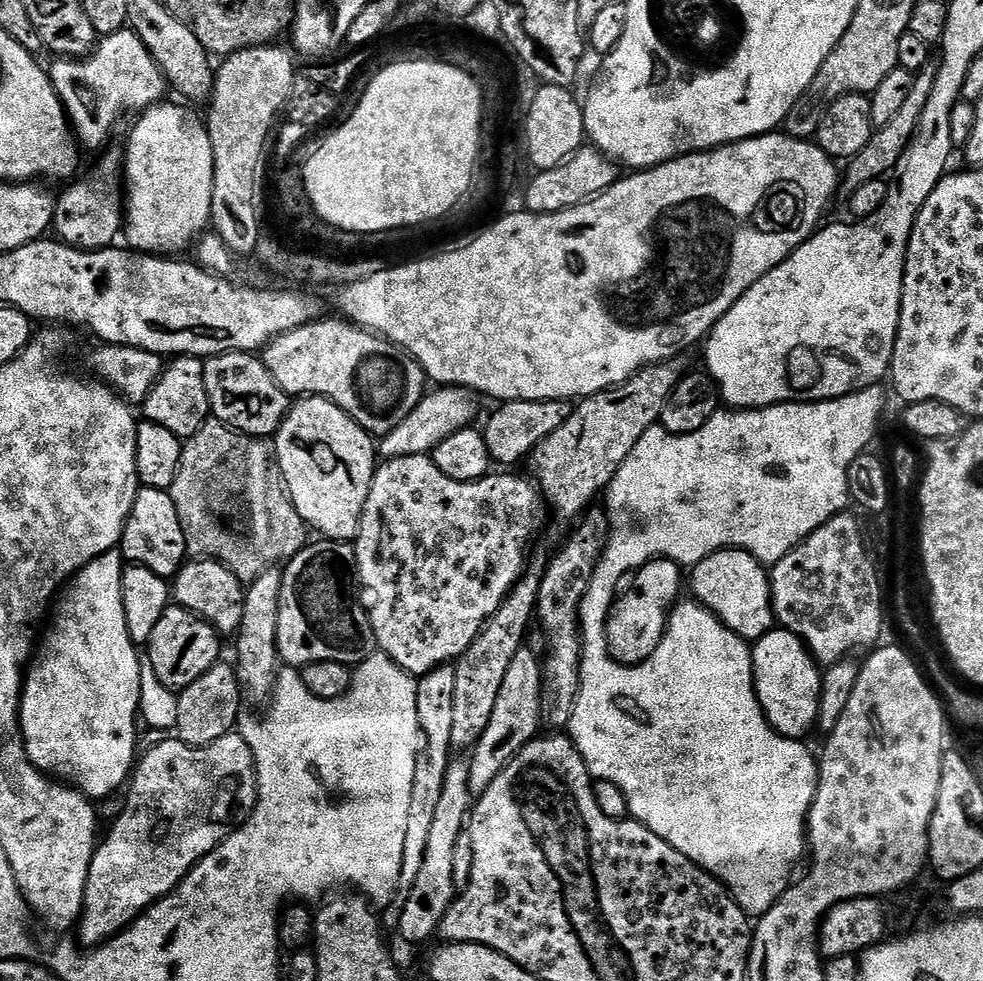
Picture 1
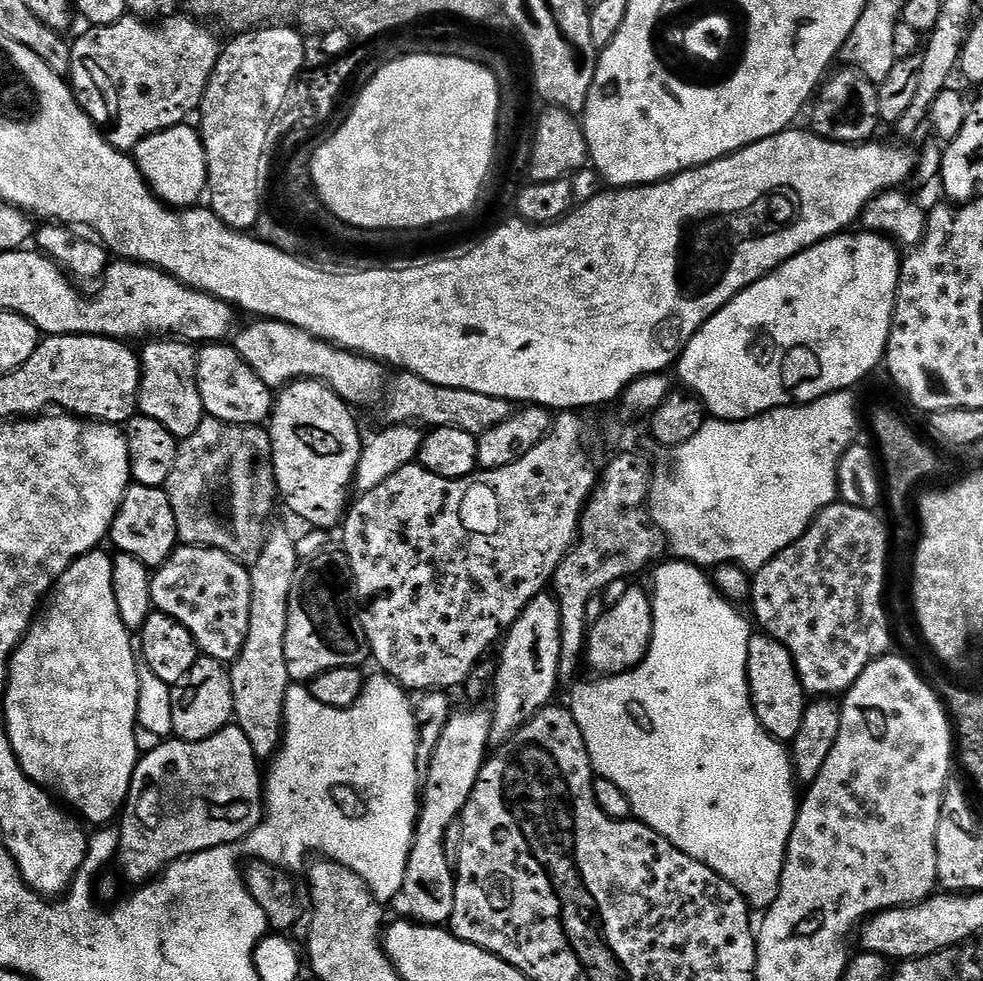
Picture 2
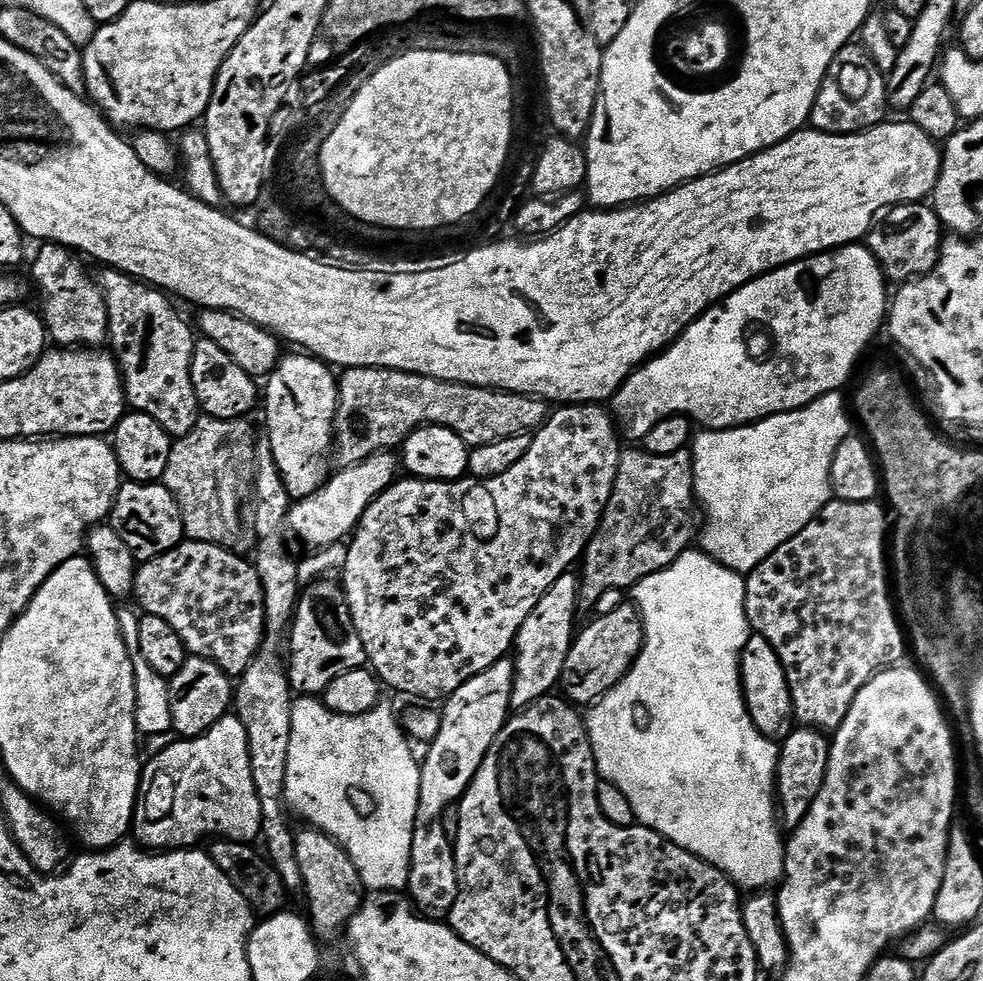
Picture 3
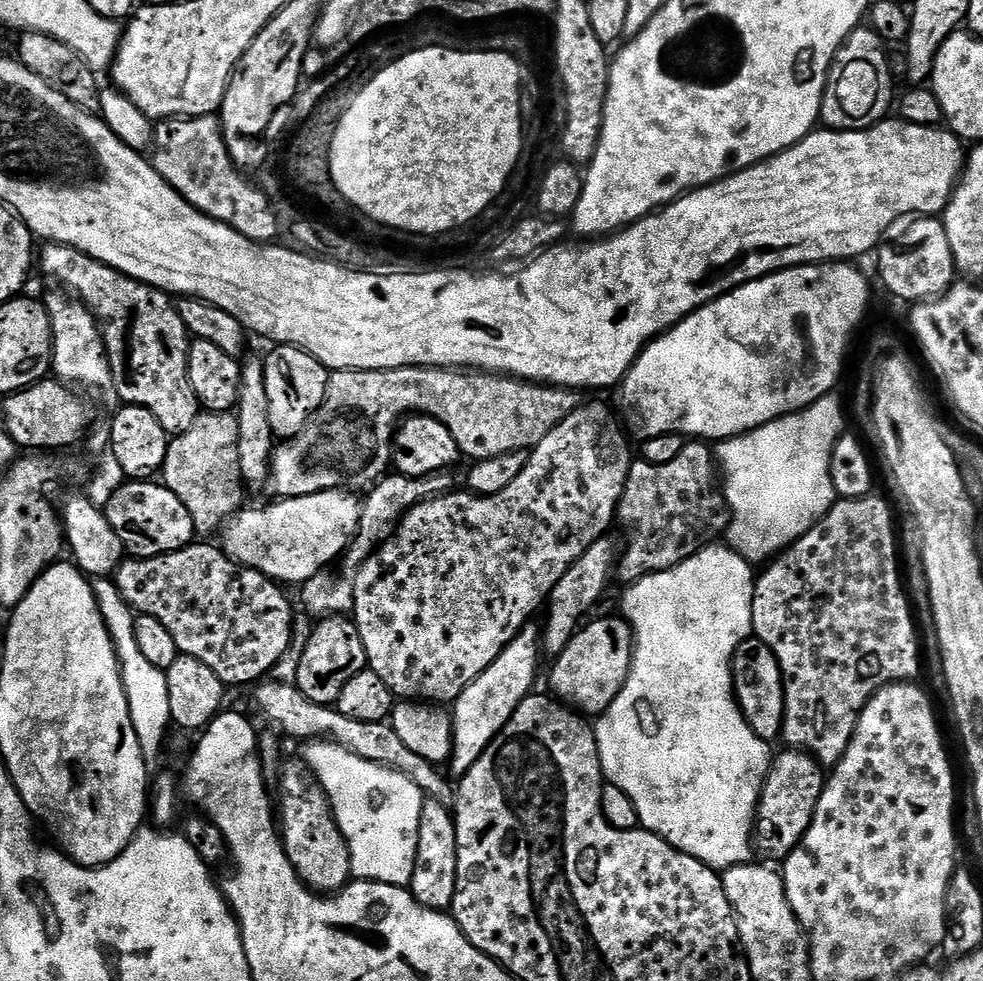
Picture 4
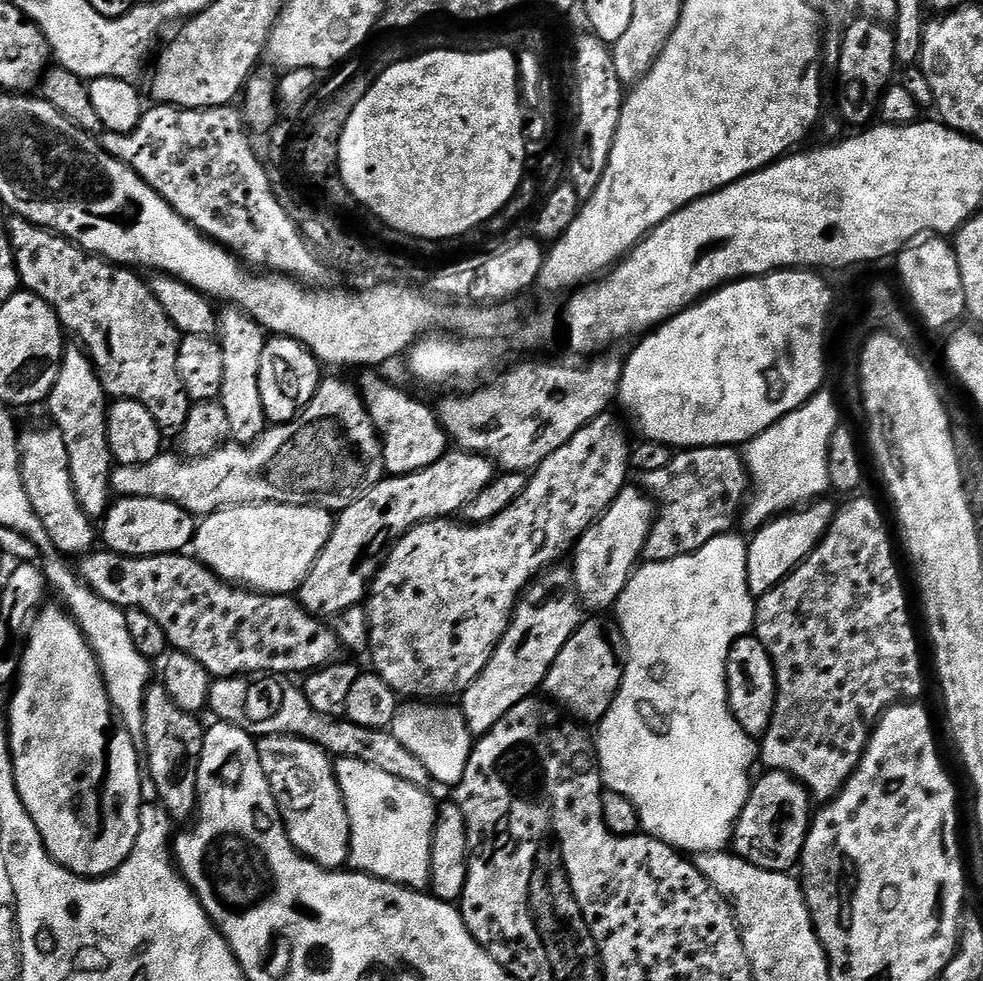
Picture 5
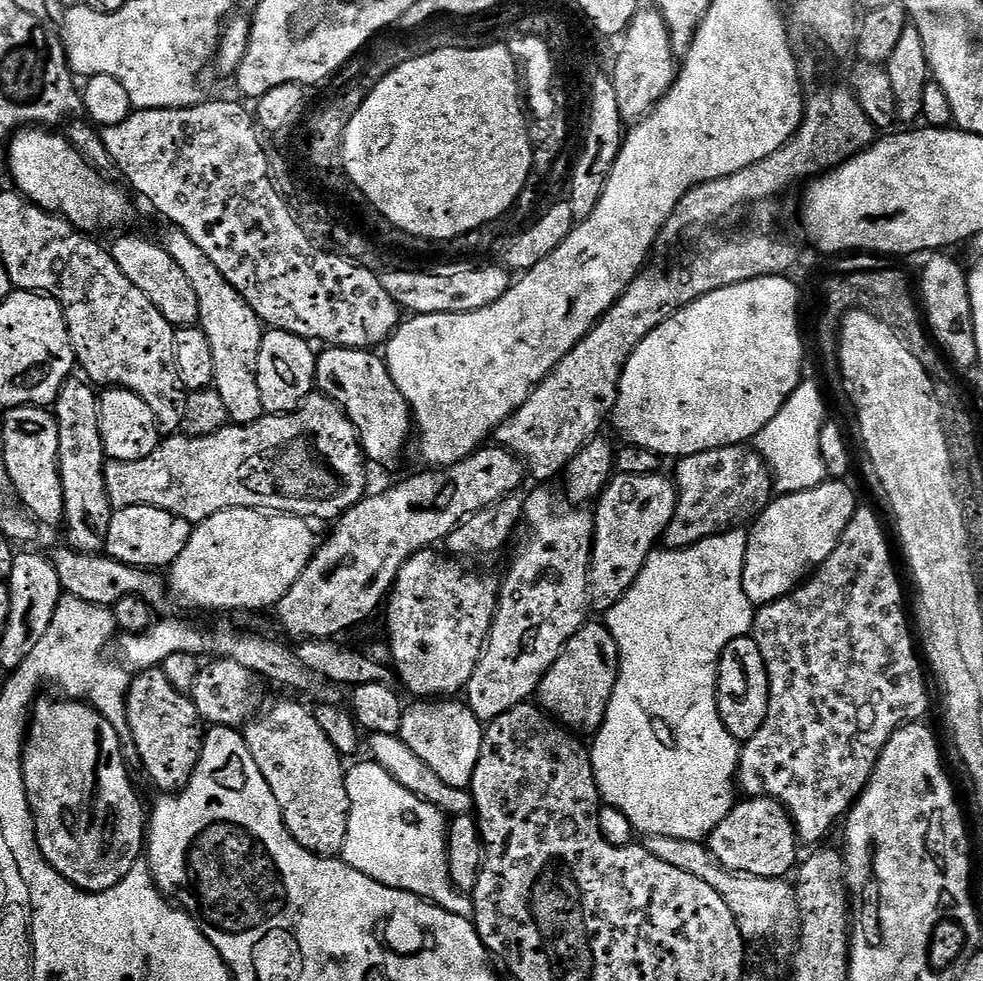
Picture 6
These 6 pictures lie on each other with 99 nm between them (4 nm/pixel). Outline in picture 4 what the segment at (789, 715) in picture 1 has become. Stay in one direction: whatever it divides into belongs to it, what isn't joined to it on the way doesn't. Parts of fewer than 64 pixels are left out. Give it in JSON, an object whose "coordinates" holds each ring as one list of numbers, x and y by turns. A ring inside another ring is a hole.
{"coordinates":[[755,638,741,642,732,656,732,687,736,689,736,701,754,734,769,742,779,741,784,730,784,679,770,646]]}

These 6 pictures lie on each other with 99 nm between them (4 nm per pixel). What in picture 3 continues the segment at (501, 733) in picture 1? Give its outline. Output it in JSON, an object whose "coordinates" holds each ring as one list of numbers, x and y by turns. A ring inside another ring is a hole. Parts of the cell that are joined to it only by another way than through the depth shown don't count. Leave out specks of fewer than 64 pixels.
{"coordinates":[[569,570,562,574,562,578,558,578,558,582,554,582,554,586,550,586,550,590,546,590,546,594,542,594,542,598,538,598,538,606,534,606,534,610,530,610,529,616,526,617,526,622,522,622,522,630,518,630,514,645,516,669,512,679,513,709,523,710,527,708,535,700,549,695,559,685,560,675,566,662,566,654,570,654,570,646,578,631,576,612,578,613,579,603,580,578,575,571]]}

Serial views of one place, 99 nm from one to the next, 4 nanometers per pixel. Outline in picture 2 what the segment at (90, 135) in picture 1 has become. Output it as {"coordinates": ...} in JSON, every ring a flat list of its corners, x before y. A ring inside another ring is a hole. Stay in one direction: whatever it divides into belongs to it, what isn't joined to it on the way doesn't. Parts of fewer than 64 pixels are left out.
{"coordinates":[[131,14,122,17,116,24,110,26,102,26,97,28,95,26,89,27,89,32,81,34,77,40,72,44,72,61,70,62,70,70,67,74,67,79,70,81,72,93,76,95,76,101,82,106,85,114,96,123,100,133,106,138,106,142,110,142,110,146,114,146,120,152,131,153,138,146,138,142,145,140,150,134,161,132,167,128,173,128,179,124,185,123,189,118,191,112,195,113,199,109,204,91,208,88,208,83,212,77,214,66,218,62,220,53,222,51,222,40,215,36,217,33,211,27,205,26,203,23,197,22,192,16,188,14,181,14,182,16,172,16,169,20,164,20,160,24,160,29,151,28,147,19,140,19]]}

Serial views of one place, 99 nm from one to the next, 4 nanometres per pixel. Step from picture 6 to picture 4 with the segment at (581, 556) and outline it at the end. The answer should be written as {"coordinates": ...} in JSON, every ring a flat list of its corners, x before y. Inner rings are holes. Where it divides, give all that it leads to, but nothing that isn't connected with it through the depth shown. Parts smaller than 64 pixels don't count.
{"coordinates":[[529,622,525,628,498,654,494,663,481,676,474,678,466,690,451,705,452,715,452,755,450,765,456,774,463,774,474,766,476,758,483,754,486,746,510,722,514,710,533,691,536,671,542,657,542,632,535,623]]}

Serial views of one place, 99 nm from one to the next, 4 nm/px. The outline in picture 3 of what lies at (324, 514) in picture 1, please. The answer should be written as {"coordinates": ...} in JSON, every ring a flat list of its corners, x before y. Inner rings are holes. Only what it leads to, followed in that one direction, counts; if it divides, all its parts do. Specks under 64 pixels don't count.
{"coordinates":[[296,354,300,356,288,356,285,355,281,359,280,363,276,365,276,369,273,370,271,376,267,377,265,386,262,388,262,408,264,404,264,420,268,423,268,432,266,432,266,438,270,442,272,447,272,453,274,454,274,462,278,466,278,470,284,475,284,485,286,490,292,495,293,501,305,500,307,496,313,496,319,488,323,488,326,481,329,479,330,471,328,472,328,460,327,456,330,456,330,451,334,442,334,433,336,431,336,407,340,404,340,386,338,383,338,376,335,371,324,361,316,359,311,354]]}

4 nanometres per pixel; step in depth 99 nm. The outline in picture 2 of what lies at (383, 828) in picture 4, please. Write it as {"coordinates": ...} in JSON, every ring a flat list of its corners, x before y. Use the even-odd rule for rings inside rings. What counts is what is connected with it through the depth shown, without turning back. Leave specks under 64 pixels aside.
{"coordinates":[[383,674,369,675,367,677,362,694,358,702,349,708,331,708,322,706,318,698,312,696,311,691,303,683,296,682,289,687,284,703,284,738,278,751,270,760,272,769,266,772,266,815,250,835,244,837,242,847,244,847,245,857,248,858,270,858,271,863,285,870,292,868,303,869,304,855,307,852,320,852,327,859,338,862,354,874,358,874,370,886,370,890,376,895,377,900,387,902,387,900,396,900,399,897,404,879,406,878,406,862,412,849,412,835,416,833,416,818,418,815,418,769,416,766,416,745,418,743,418,729,416,727,416,714,413,701,409,693,397,681,390,676]]}

